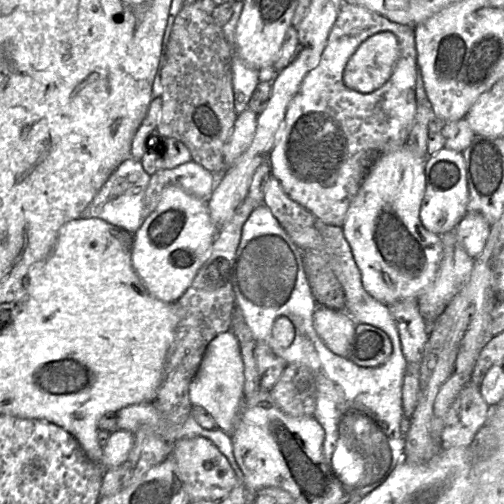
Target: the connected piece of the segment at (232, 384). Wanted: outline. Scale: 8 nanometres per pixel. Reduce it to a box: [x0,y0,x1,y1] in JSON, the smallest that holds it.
[189,331,244,435]

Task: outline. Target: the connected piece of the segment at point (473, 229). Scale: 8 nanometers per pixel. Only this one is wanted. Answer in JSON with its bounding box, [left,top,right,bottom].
[455,211,491,259]

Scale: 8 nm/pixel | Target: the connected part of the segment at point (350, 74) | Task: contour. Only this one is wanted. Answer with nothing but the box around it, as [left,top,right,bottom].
[343,34,399,93]

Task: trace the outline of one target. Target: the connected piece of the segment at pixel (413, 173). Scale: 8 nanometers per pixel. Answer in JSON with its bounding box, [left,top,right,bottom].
[342,145,442,306]

